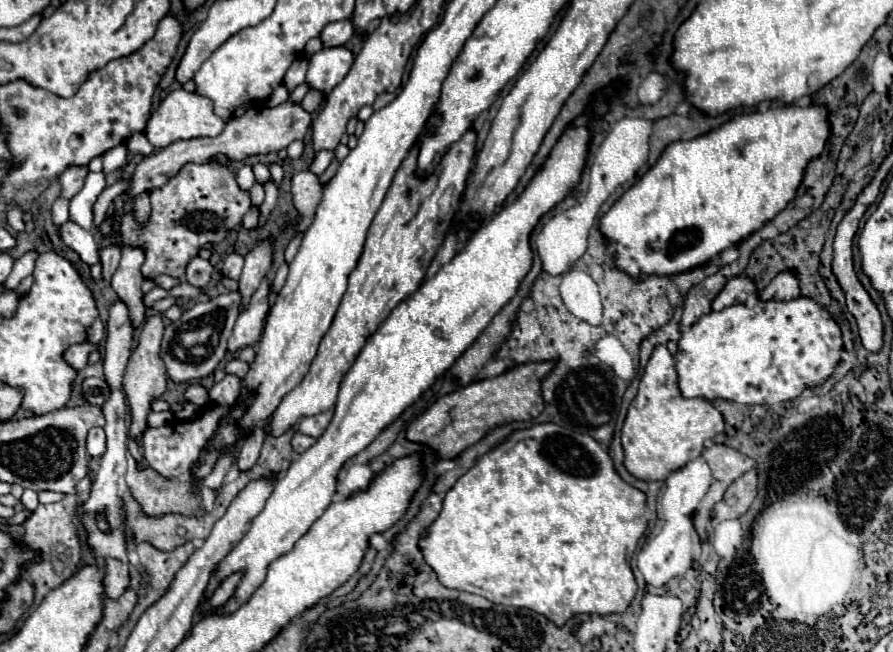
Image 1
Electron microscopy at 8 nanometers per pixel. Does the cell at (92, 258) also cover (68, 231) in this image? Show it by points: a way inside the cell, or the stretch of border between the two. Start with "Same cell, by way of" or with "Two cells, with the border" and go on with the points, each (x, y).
Same cell, by way of (83, 242)

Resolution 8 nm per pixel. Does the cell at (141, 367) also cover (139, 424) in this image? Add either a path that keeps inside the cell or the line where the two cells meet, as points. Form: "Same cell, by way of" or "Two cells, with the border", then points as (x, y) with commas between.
Same cell, by way of (140, 396)

